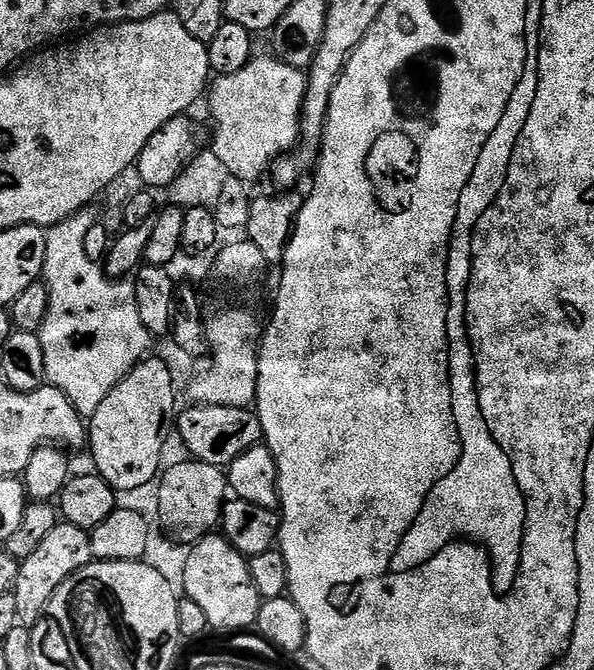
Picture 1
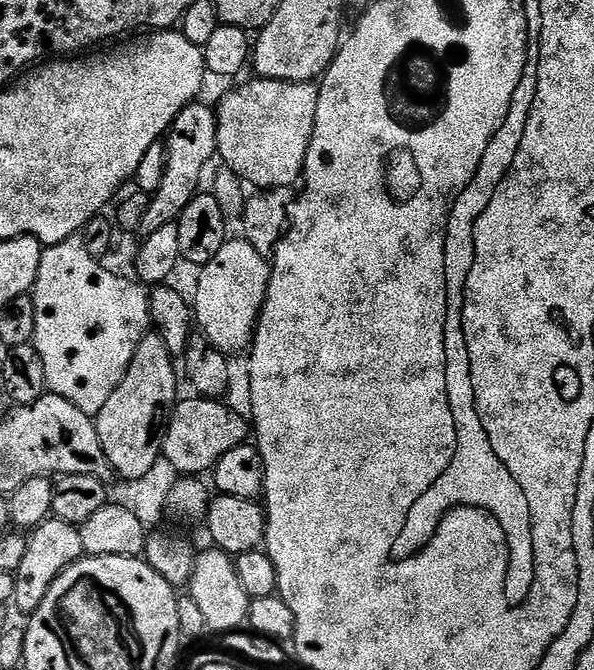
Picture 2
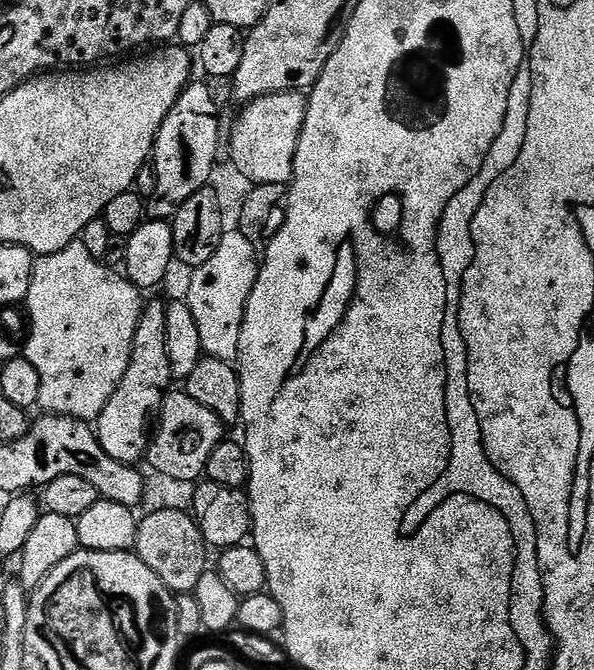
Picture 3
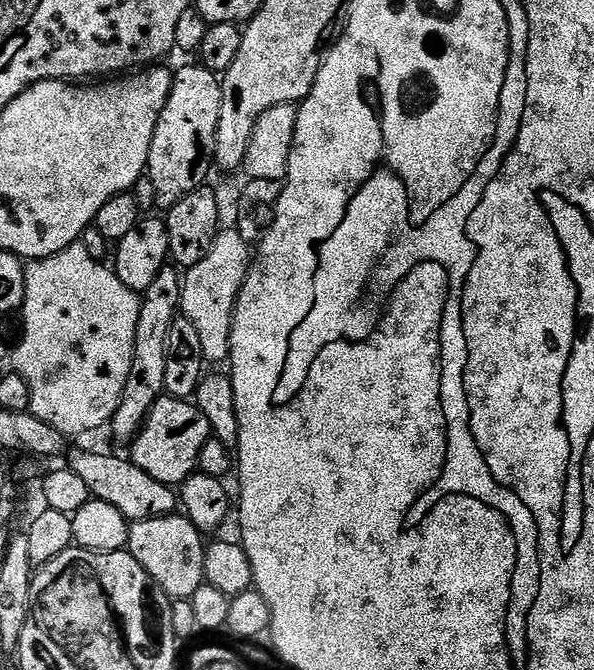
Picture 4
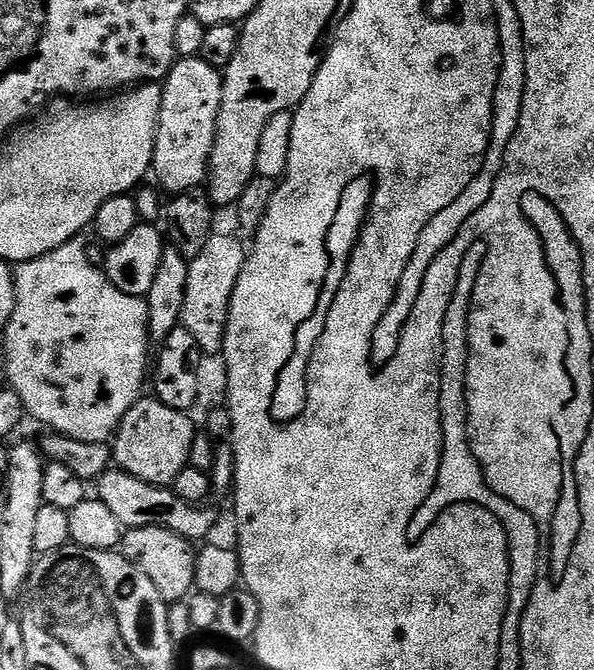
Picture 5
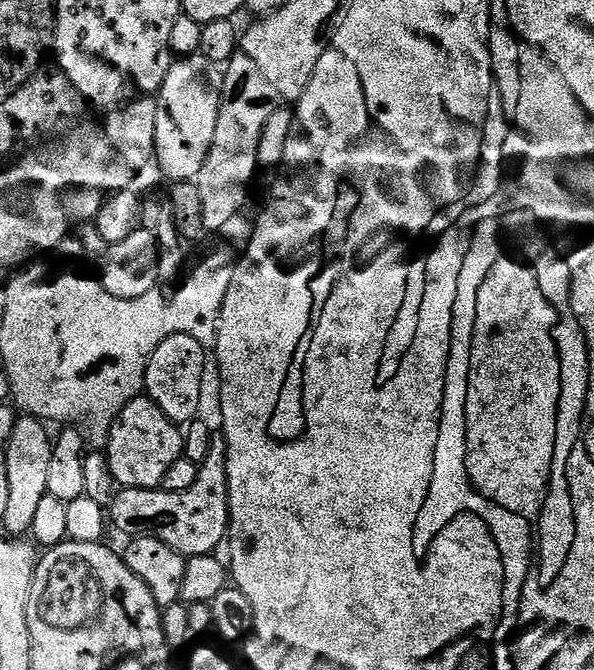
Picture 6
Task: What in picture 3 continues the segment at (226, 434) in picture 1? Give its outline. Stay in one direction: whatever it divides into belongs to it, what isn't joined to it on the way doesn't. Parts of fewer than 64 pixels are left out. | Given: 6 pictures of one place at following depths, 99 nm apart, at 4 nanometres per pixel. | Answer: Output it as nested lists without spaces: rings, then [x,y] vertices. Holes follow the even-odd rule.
[[[169,391],[160,407],[152,443],[148,445],[146,464],[152,467],[150,469],[153,473],[160,473],[166,478],[196,482],[207,473],[210,454],[214,454],[220,441],[225,439],[226,426],[220,421],[218,414],[214,414],[214,410],[206,410],[206,406],[194,402],[187,391],[176,391]]]

